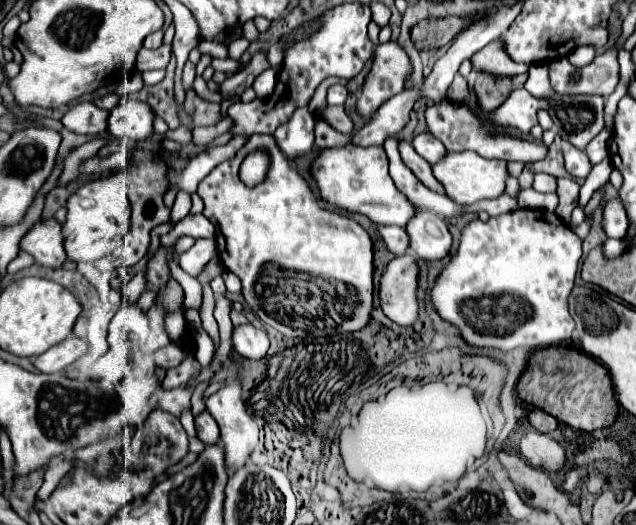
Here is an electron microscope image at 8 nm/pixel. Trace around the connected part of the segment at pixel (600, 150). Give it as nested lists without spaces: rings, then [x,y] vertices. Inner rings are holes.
[[[603,129],[603,131],[585,147],[585,153],[587,153],[591,165],[597,165],[597,163],[601,163],[605,157],[609,157],[609,147],[607,147],[609,135],[611,135],[611,131]]]

